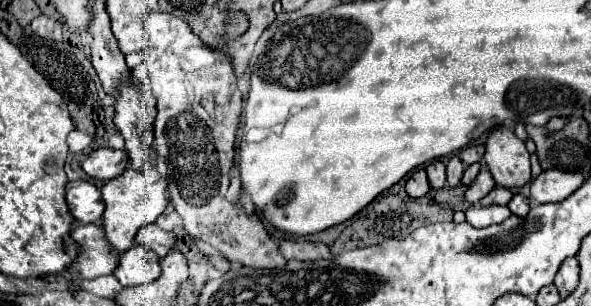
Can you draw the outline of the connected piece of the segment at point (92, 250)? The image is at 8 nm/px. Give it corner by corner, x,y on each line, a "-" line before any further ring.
99,223
75,225
71,229
71,239
77,243
79,253
67,267
69,275
79,273
81,279
97,279
113,273
117,267
117,253
107,245

